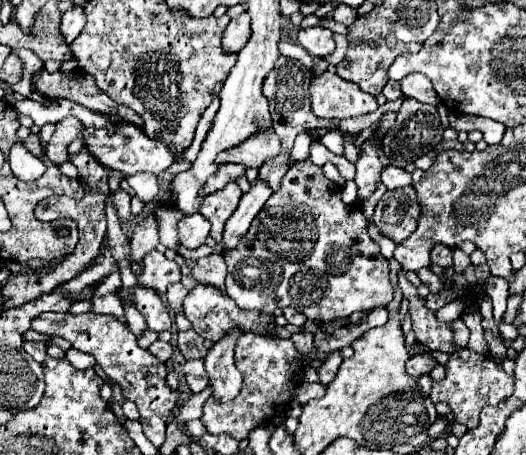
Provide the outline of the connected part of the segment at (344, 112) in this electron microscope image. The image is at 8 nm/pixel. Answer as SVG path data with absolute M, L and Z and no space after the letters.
M324 72L312 80L310 86L312 114L322 120L344 120L374 112L378 102L374 96L358 90L354 82L338 78L338 74Z

